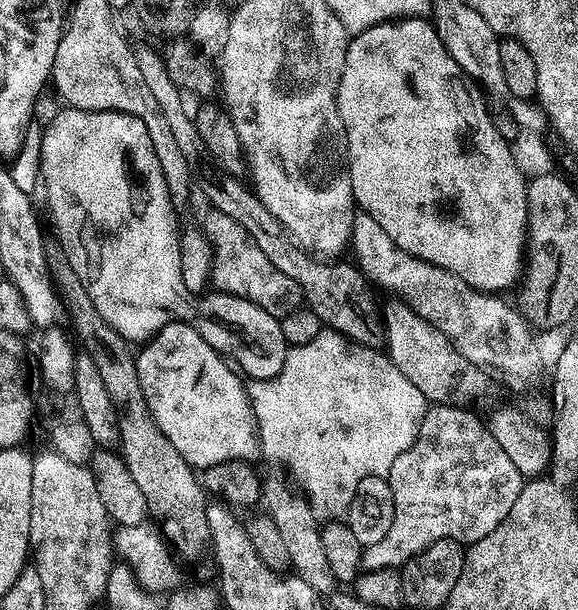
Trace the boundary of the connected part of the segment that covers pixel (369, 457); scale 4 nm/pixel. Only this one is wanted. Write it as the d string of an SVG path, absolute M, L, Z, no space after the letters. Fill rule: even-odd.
M326 327L318 332L310 342L287 348L286 358L280 371L272 378L265 378L265 384L251 380L246 387L250 397L254 418L258 424L258 444L260 453L269 453L269 457L278 457L272 449L276 445L292 445L290 453L304 453L314 449L320 455L328 455L328 471L332 469L332 509L334 519L341 518L350 510L352 495L360 479L365 477L386 477L392 463L418 438L418 428L424 419L428 402L420 387L412 387L404 375L391 363L385 352L370 349L369 344L356 345L342 333L335 333ZM306 431L306 435L296 435L294 441L286 441L284 433Z

